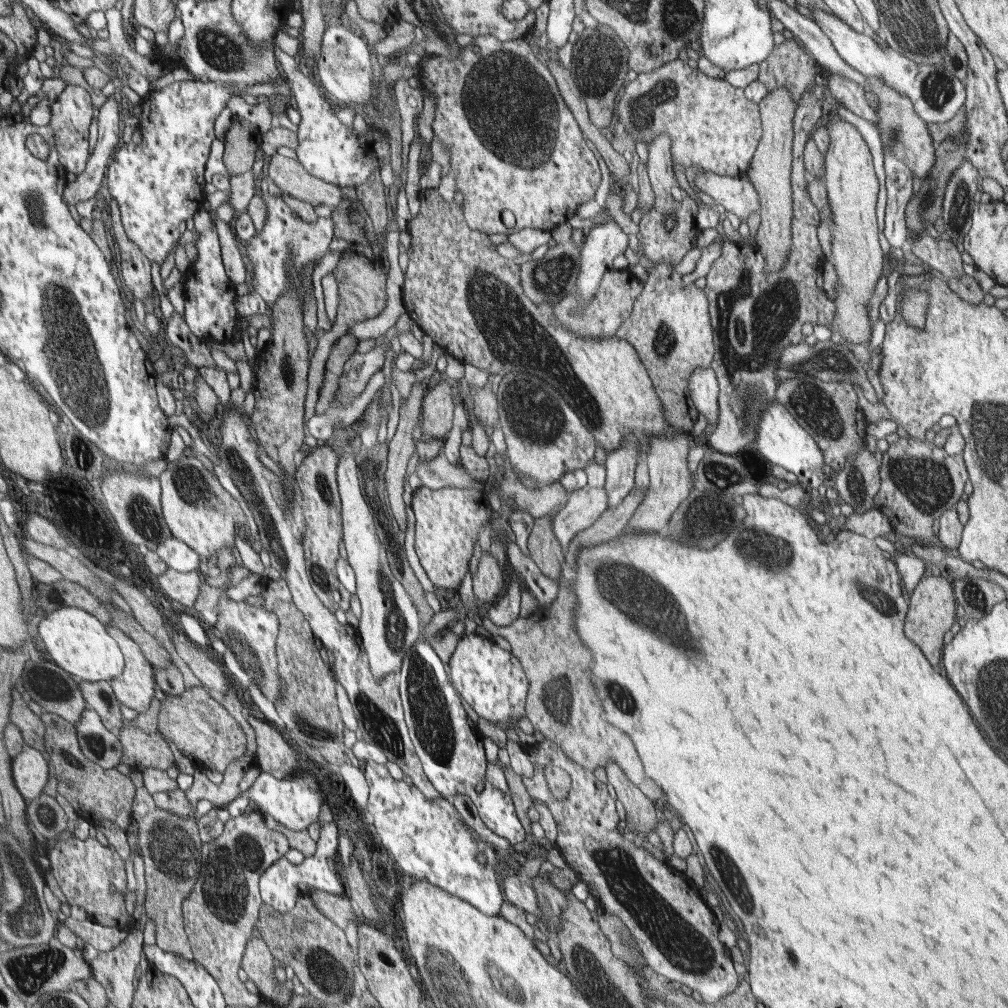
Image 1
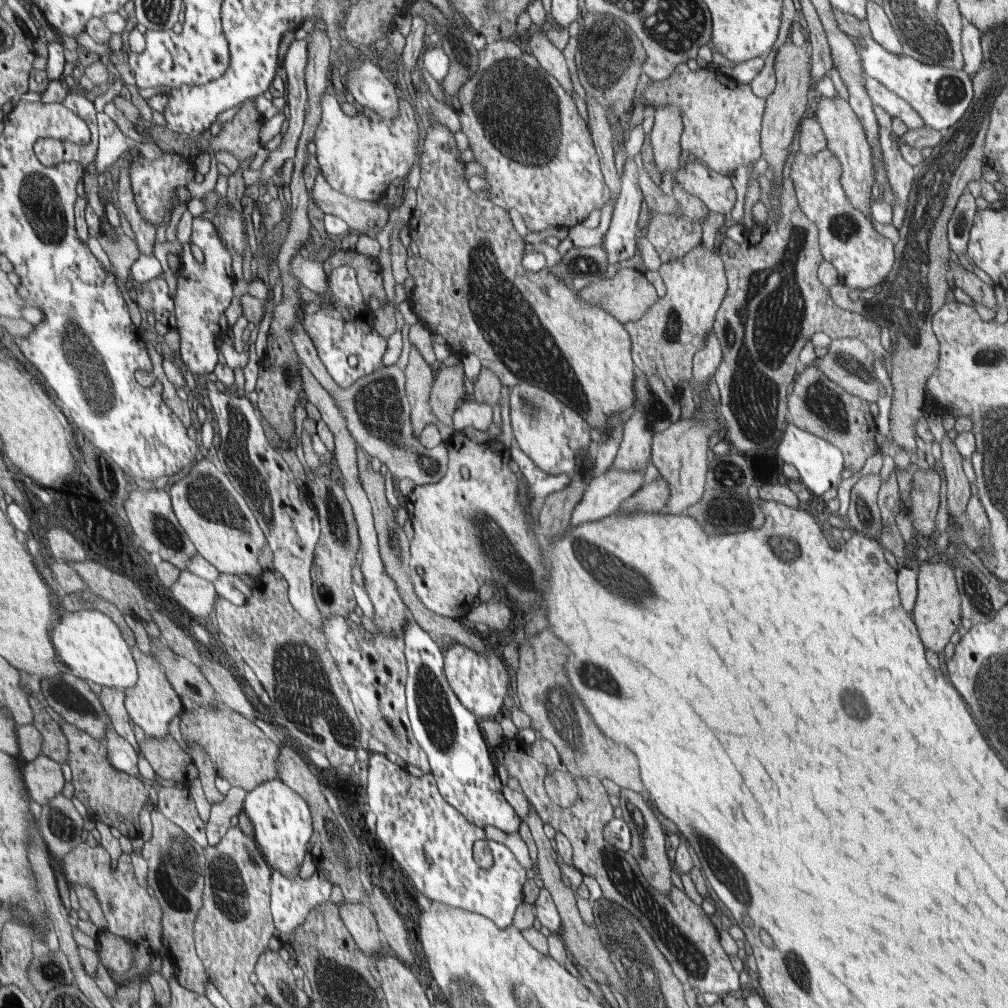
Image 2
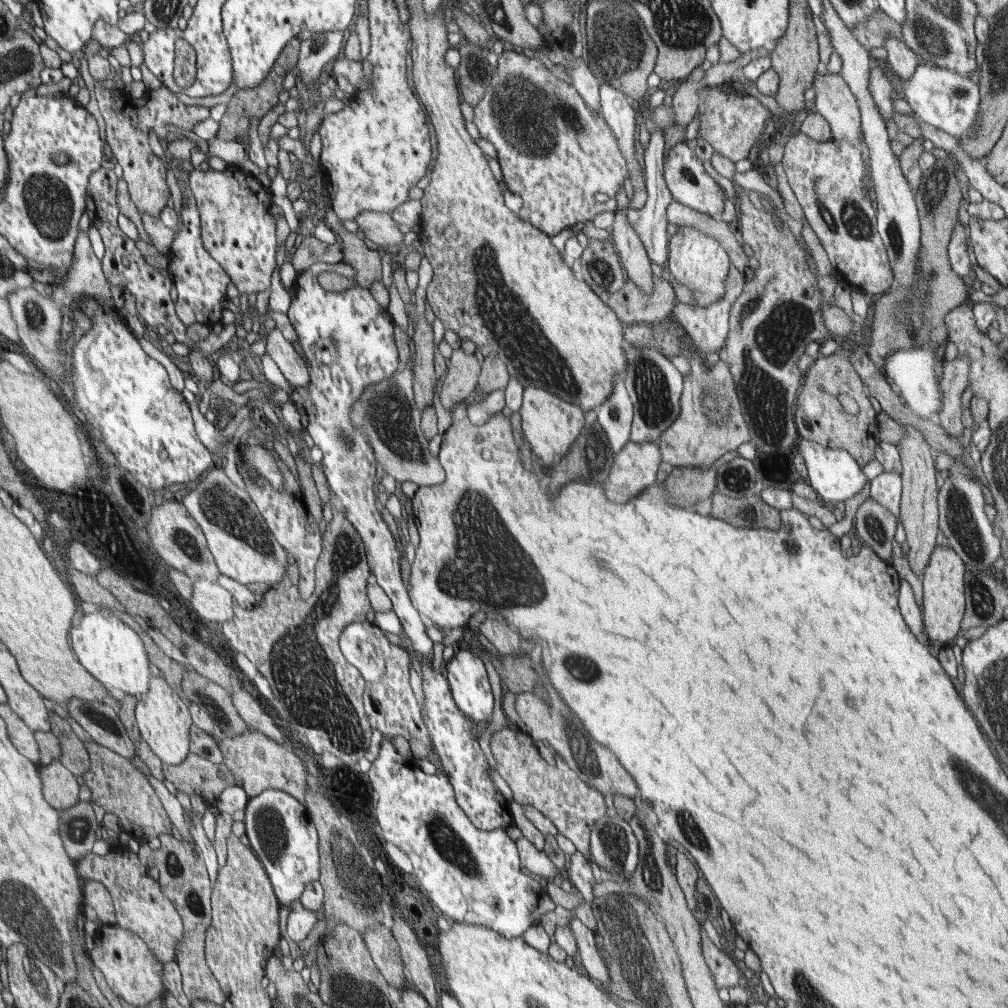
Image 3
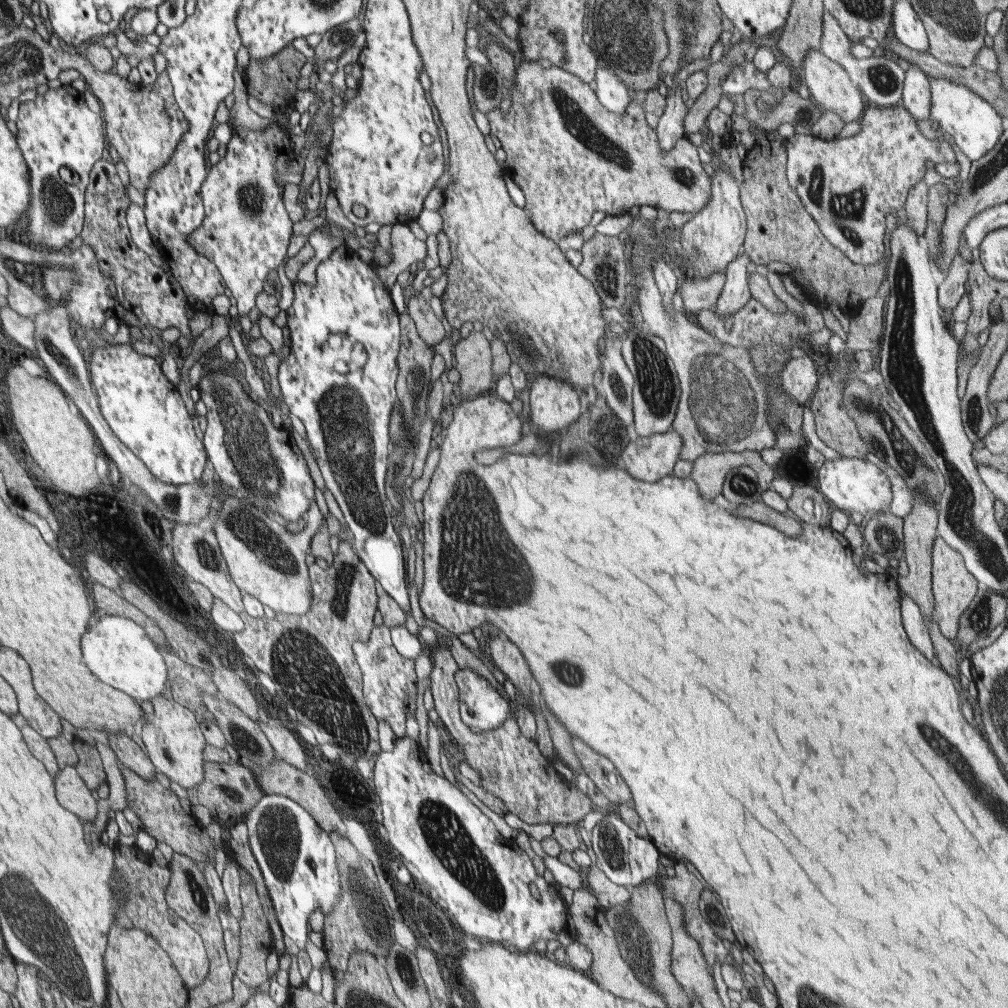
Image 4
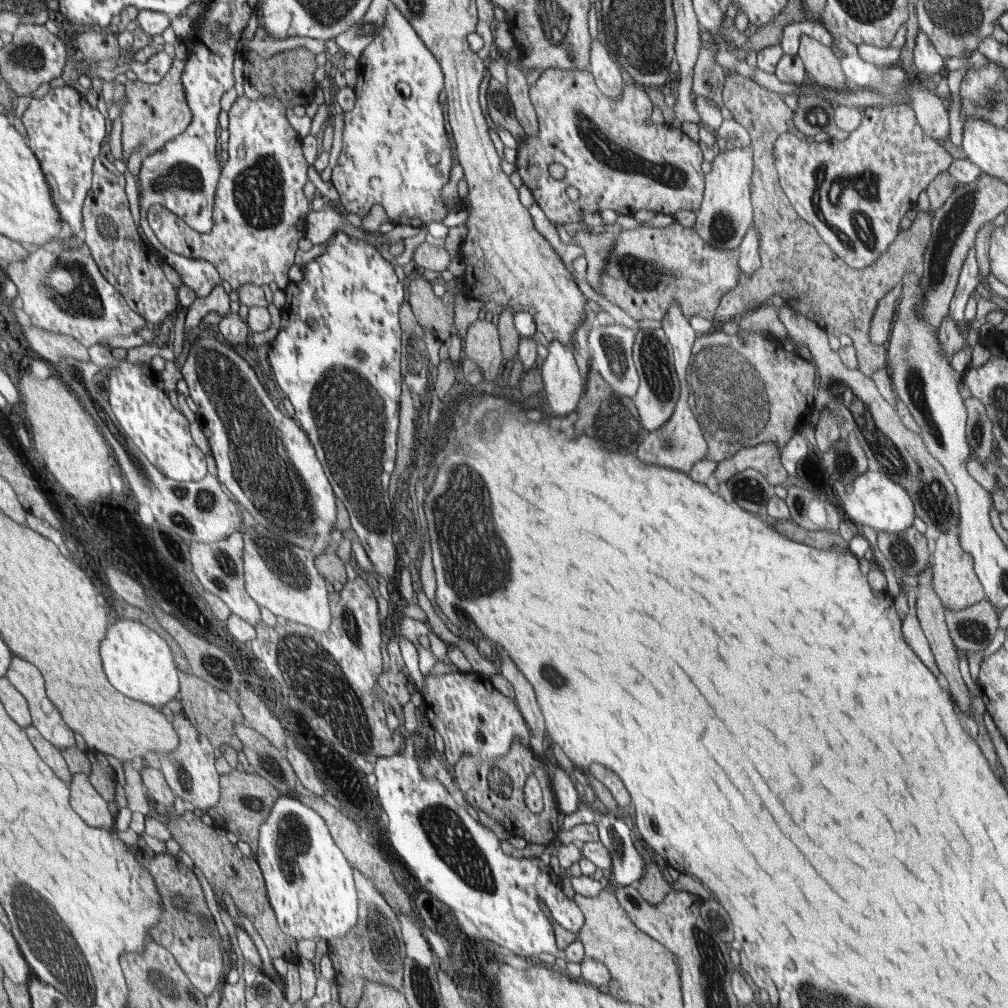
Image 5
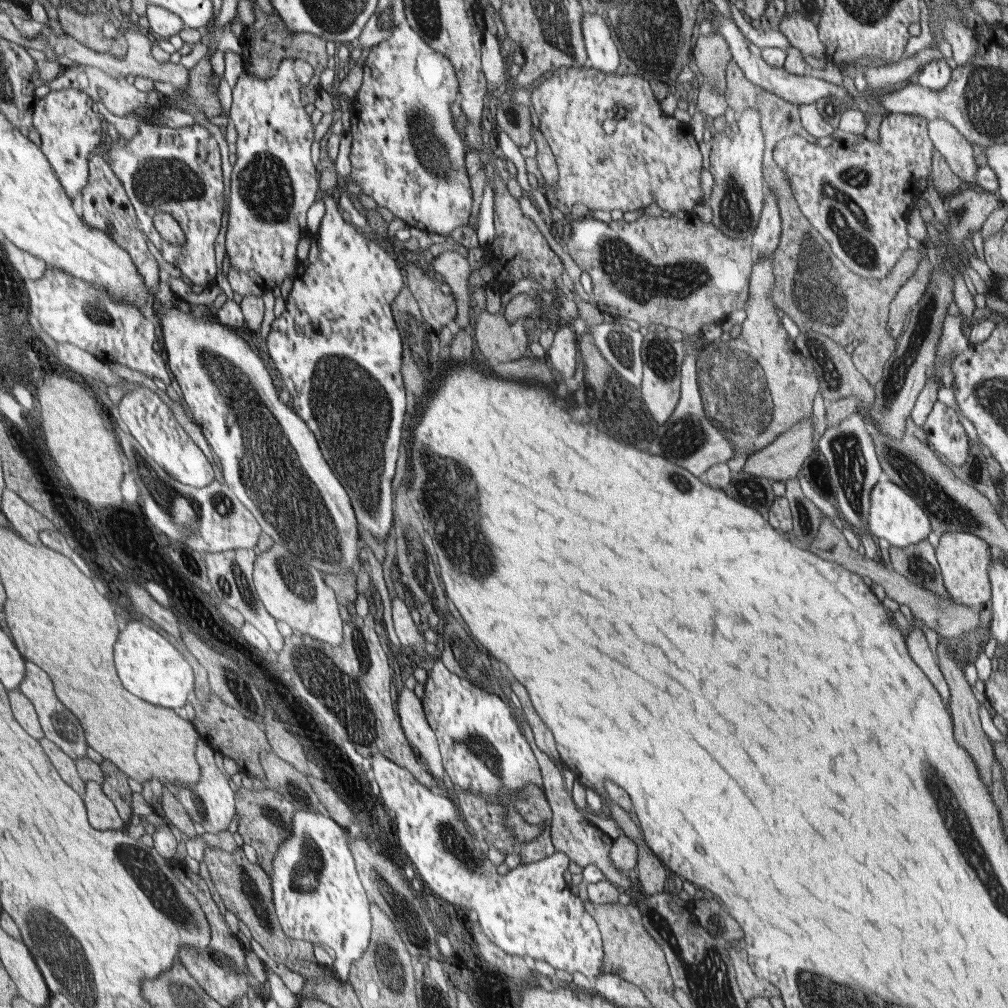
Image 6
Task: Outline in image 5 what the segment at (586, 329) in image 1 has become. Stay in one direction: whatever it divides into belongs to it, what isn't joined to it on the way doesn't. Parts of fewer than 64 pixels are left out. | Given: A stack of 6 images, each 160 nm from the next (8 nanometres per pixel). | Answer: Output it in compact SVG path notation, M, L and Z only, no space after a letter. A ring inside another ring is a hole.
M732 73L726 74L725 86L722 90L722 101L724 106L734 115L734 119L746 128L751 138L750 148L753 149L753 173L750 179L750 198L755 212L752 227L760 231L760 256L761 267L751 275L744 272L738 274L738 284L731 292L727 292L716 309L716 321L738 317L744 312L751 311L754 306L760 307L771 301L773 294L779 294L785 304L792 310L814 321L827 333L840 338L846 335L852 339L856 350L858 370L869 377L876 370L886 370L887 366L887 344L877 345L870 342L868 331L870 331L871 320L875 313L877 302L886 296L890 290L899 286L909 268L916 271L923 270L923 256L931 237L932 214L919 211L915 205L915 216L910 229L901 229L901 233L890 247L887 248L885 256L882 254L878 260L866 268L852 268L848 266L838 254L836 254L817 233L817 230L806 222L792 207L786 194L783 192L779 182L779 174L775 167L773 157L774 141L782 134L794 134L800 139L807 137L792 124L792 108L784 103L783 96L760 87L756 82L744 76Z

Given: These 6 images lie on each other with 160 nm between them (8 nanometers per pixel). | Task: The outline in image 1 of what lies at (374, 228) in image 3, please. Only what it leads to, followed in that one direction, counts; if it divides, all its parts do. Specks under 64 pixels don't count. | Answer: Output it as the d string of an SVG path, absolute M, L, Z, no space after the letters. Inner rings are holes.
M275 153L270 160L268 172L268 178L273 180L283 193L314 207L324 205L332 210L342 202L340 187L312 176L296 159Z

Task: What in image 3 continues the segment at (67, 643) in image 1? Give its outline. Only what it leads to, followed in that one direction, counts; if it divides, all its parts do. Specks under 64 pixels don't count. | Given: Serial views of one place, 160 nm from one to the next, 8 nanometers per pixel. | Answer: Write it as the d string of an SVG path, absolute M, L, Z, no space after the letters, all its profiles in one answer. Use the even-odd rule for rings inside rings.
M105 608L94 614L82 614L79 620L80 624L70 631L70 640L73 640L77 659L85 665L89 674L101 684L121 690L126 696L148 693L152 683L150 660L138 633Z

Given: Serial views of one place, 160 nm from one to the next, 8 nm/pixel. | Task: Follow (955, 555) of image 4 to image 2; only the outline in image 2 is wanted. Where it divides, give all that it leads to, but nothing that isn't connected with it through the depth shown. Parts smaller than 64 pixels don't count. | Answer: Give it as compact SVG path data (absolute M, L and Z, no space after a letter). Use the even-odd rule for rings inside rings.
M923 561L917 572L917 598L911 616L923 645L942 657L944 646L950 642L950 636L956 631L962 631L961 602L955 570L948 564L930 564Z

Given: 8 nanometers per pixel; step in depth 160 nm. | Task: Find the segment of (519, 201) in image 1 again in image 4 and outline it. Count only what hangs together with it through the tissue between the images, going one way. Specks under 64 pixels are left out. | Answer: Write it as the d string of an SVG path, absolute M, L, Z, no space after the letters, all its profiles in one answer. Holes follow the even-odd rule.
M517 59L516 75L512 84L512 106L508 114L503 115L500 107L492 109L486 113L490 124L490 134L493 138L500 140L502 147L507 154L506 171L512 175L514 183L524 192L526 204L524 210L528 213L530 220L541 231L544 236L562 242L567 235L572 235L574 232L580 231L585 226L590 224L592 214L594 212L605 212L607 215L622 216L629 214L632 206L659 206L666 212L698 212L706 203L710 202L711 198L711 177L702 168L700 159L698 158L697 146L694 145L688 138L682 137L670 151L663 151L659 145L659 138L656 135L655 129L648 126L646 122L645 103L640 102L632 97L631 103L627 106L626 114L618 116L612 114L605 106L599 102L596 97L595 90L590 88L586 82L582 82L580 78L566 72L566 70L558 67L550 69L542 68L536 61L526 61L525 59Z

